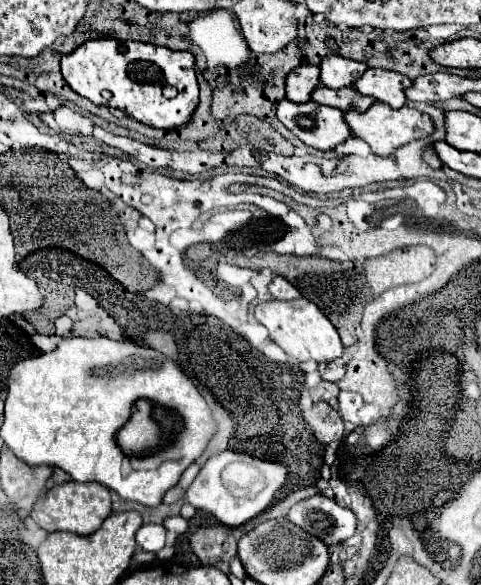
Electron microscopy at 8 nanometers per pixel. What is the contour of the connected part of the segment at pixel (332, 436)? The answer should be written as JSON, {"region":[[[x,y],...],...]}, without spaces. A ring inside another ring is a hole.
{"region":[[[325,402],[313,404],[309,410],[303,412],[303,418],[307,420],[315,438],[321,444],[329,444],[333,440],[343,438],[343,418],[329,404]]]}

